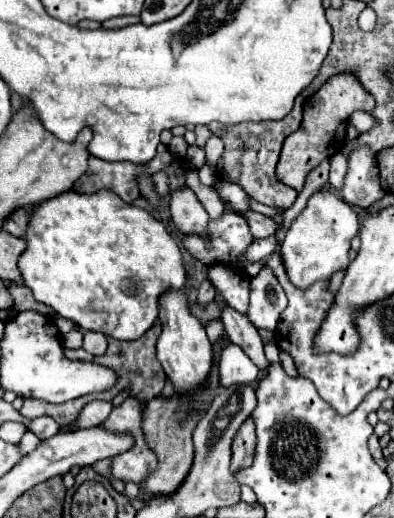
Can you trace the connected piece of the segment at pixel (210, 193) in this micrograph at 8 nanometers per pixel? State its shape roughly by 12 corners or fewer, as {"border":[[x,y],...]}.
{"border":[[198,168],[186,170],[186,184],[210,218],[225,206],[212,186],[198,180]]}

